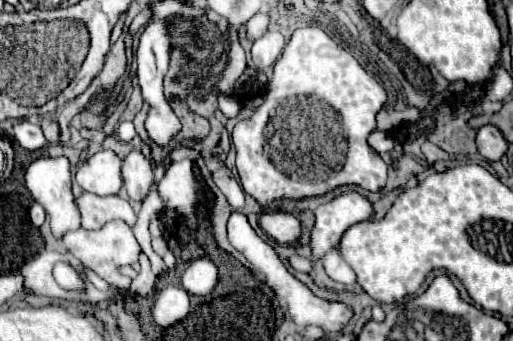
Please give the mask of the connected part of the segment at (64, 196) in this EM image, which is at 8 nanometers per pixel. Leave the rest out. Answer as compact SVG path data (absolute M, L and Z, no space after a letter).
M48 156L48 158L32 160L30 166L26 168L26 188L32 192L34 200L42 204L42 208L50 216L50 226L52 226L52 234L56 236L56 240L60 240L64 232L80 228L80 214L76 210L74 196L72 196L70 164L66 156L56 156L56 158Z

